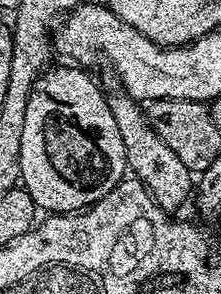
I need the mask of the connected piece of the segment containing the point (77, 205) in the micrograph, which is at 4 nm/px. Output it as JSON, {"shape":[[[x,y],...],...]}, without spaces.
{"shape":[[[67,67],[71,69],[48,68],[36,79],[33,91],[29,95],[29,103],[25,107],[25,131],[21,131],[21,159],[19,160],[19,175],[22,188],[26,189],[27,194],[35,200],[36,206],[44,214],[54,215],[56,213],[77,213],[97,204],[117,183],[123,180],[128,172],[127,160],[125,159],[125,143],[121,143],[121,131],[117,131],[117,123],[113,119],[113,111],[109,111],[107,102],[108,94],[99,90],[99,85],[90,77],[90,72],[84,71],[79,67]]]}

